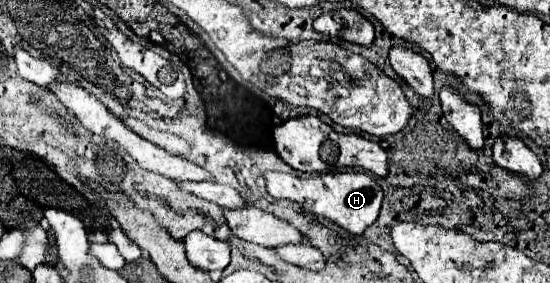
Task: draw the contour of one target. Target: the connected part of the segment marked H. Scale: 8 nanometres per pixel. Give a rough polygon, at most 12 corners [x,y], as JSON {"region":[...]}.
{"region":[[266,171],[274,199],[352,235],[376,221],[384,191],[360,171]]}

